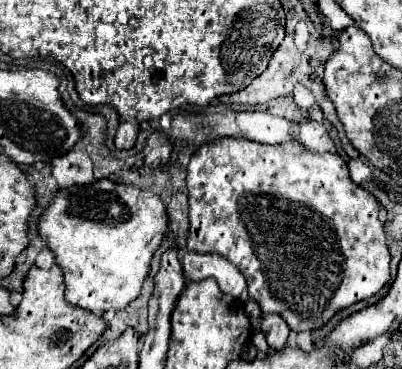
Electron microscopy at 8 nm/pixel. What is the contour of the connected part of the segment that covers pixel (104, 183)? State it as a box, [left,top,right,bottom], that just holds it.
[38,178,168,316]

